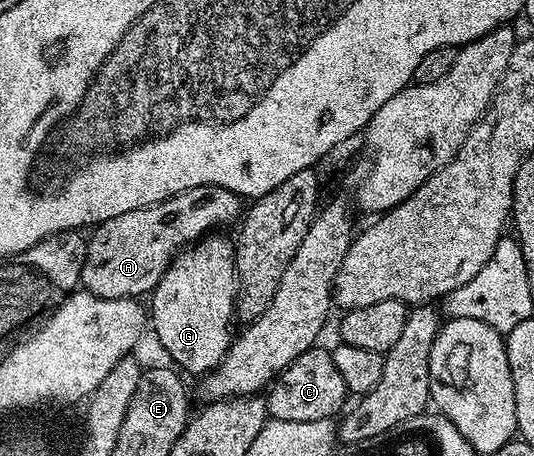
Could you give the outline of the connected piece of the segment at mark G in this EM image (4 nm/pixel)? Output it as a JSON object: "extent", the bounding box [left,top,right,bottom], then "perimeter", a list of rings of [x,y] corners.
{"extent":[151,233,237,377],"perimeter":[[[210,233],[196,243],[190,243],[185,250],[178,251],[163,277],[159,277],[159,285],[155,285],[151,293],[152,299],[151,331],[157,334],[155,339],[162,352],[168,358],[170,355],[174,359],[172,362],[182,372],[190,371],[194,377],[214,371],[219,361],[223,361],[223,357],[229,352],[229,344],[235,338],[232,323],[235,323],[237,306],[237,248],[234,240],[230,236],[228,239],[225,233]]]}

